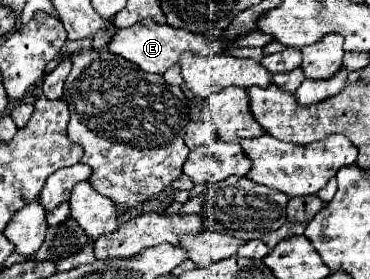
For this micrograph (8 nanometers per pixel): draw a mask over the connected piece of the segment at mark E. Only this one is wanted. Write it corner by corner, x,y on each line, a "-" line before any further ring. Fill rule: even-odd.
143,19
141,23
127,27
127,29
115,29
115,35
111,43
107,45
107,51
117,53
121,57
127,57
127,61
133,61
147,73
159,73
163,75
171,65
179,63
181,53
191,51
195,55
215,55
223,53
223,45
217,39
205,37
203,33
191,33
187,29
175,29
169,25
157,25
151,19

